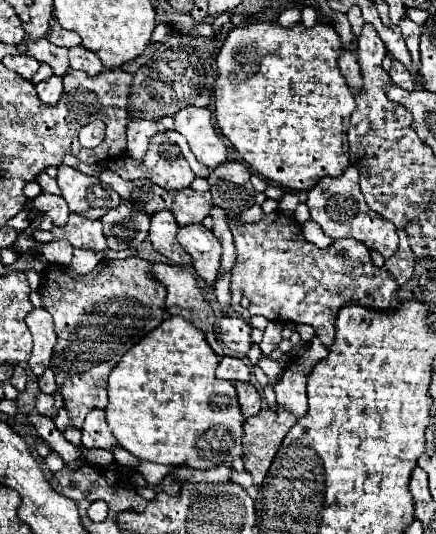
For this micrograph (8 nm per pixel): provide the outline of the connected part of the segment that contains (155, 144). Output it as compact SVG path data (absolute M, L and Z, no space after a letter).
M159 132L151 138L147 158L141 166L133 166L129 156L117 156L105 164L107 170L117 172L125 180L151 180L153 184L165 190L183 190L189 188L195 180L187 160L183 158L177 144L171 144L165 132Z

